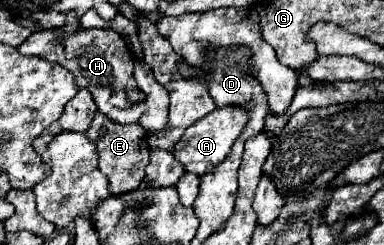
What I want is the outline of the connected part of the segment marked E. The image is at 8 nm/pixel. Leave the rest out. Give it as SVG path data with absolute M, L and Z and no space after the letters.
M96 111L94 119L92 119L92 123L84 135L96 145L98 167L108 177L112 195L136 189L140 185L140 181L144 179L144 169L148 165L150 145L148 145L148 139L144 135L144 129L140 129L138 123L118 125L114 121L108 121L108 117L104 113Z

